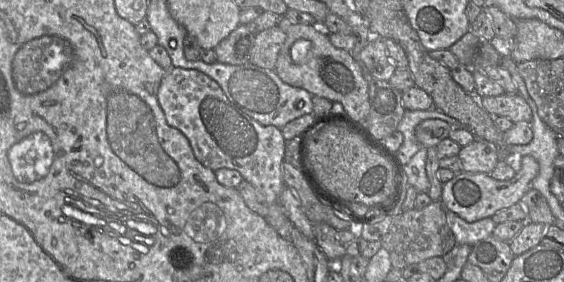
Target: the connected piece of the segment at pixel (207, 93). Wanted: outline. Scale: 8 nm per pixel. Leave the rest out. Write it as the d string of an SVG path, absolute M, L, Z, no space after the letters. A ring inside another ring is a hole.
M172 66L166 70L158 88L157 98L167 123L185 135L196 159L213 171L221 168L238 171L268 203L265 217L267 223L280 237L291 241L294 225L279 204L279 195L285 187L281 167L286 140L281 129L263 125L238 111L215 80L194 69Z

